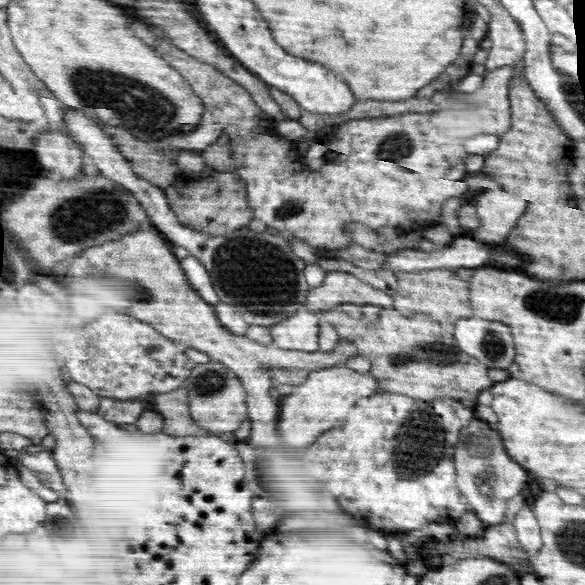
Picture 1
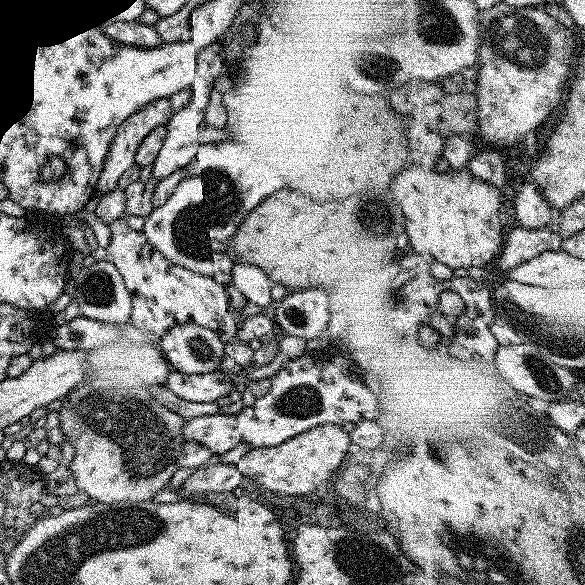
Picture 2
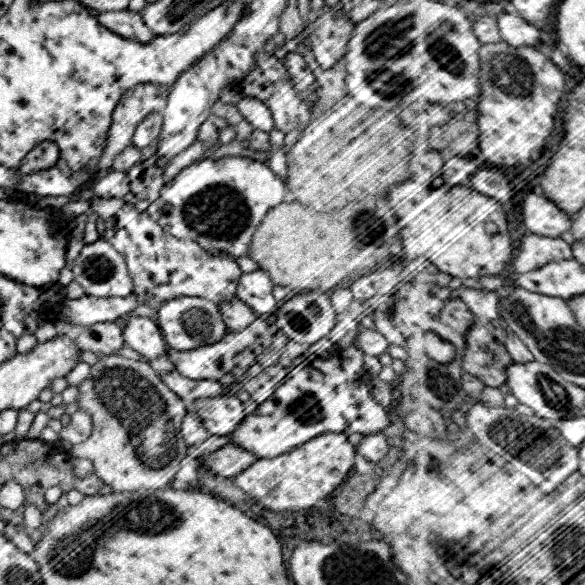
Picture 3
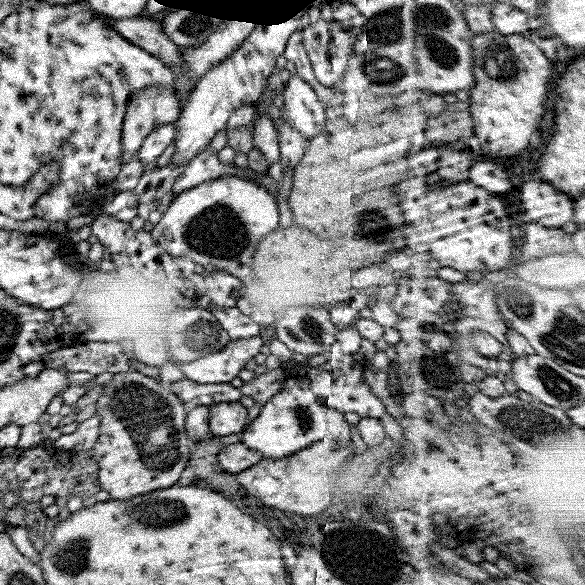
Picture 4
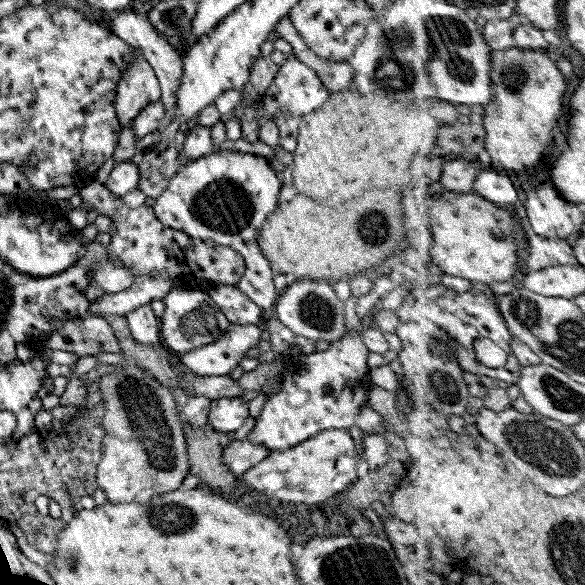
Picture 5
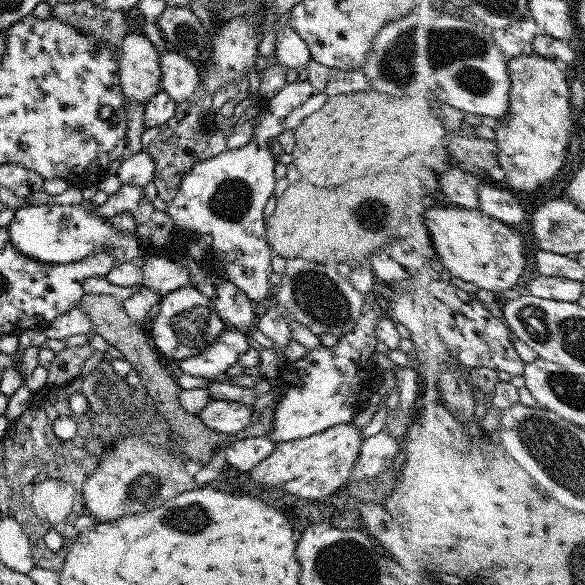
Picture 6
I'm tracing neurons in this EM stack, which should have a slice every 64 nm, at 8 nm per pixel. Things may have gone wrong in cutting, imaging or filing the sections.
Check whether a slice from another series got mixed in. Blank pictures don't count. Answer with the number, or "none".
1

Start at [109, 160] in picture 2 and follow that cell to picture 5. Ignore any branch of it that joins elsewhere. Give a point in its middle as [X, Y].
[138, 87]

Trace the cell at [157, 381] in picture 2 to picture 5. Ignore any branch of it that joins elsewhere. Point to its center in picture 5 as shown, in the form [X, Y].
[144, 328]

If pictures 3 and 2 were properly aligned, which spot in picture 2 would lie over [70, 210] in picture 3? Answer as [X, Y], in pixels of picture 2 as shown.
[74, 226]

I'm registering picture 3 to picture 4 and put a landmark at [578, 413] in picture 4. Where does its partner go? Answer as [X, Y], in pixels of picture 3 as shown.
[577, 427]

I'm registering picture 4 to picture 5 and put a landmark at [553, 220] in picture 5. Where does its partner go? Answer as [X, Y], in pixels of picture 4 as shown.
[550, 208]

